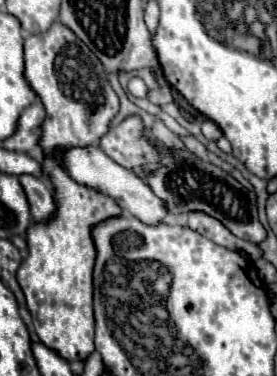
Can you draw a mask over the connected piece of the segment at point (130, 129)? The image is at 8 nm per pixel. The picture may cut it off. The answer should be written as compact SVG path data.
M130 116L120 126L110 128L100 138L100 148L120 166L134 170L140 178L158 168L158 150L142 134L138 116Z

